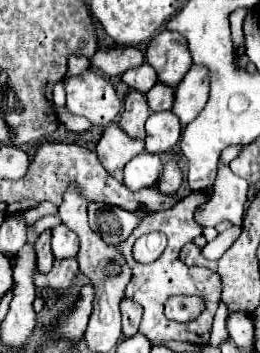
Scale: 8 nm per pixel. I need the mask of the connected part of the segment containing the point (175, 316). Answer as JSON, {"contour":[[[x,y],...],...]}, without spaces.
{"contour":[[[170,296],[165,303],[164,314],[176,322],[188,322],[200,314],[200,300],[192,296]]]}

